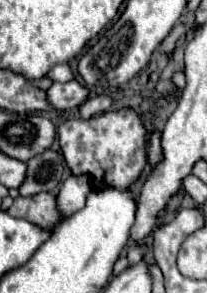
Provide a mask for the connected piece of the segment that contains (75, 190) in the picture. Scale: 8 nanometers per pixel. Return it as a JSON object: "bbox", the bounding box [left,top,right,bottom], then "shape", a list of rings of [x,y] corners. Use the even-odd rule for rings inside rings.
{"bbox":[57,175,91,217],"shape":[[[79,175],[79,177],[69,177],[67,181],[63,181],[61,191],[57,195],[57,205],[63,217],[71,217],[73,213],[77,213],[83,205],[87,195],[91,193],[91,179],[87,175]]]}

